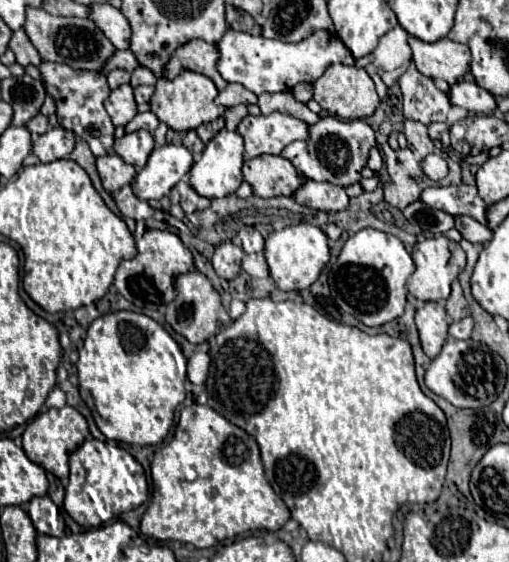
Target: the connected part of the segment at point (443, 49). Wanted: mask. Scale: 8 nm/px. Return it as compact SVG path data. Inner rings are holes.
M409 36L409 46L413 50L413 62L417 70L429 78L441 78L447 84L457 82L471 62L471 54L465 44L441 38L437 42L423 42Z

